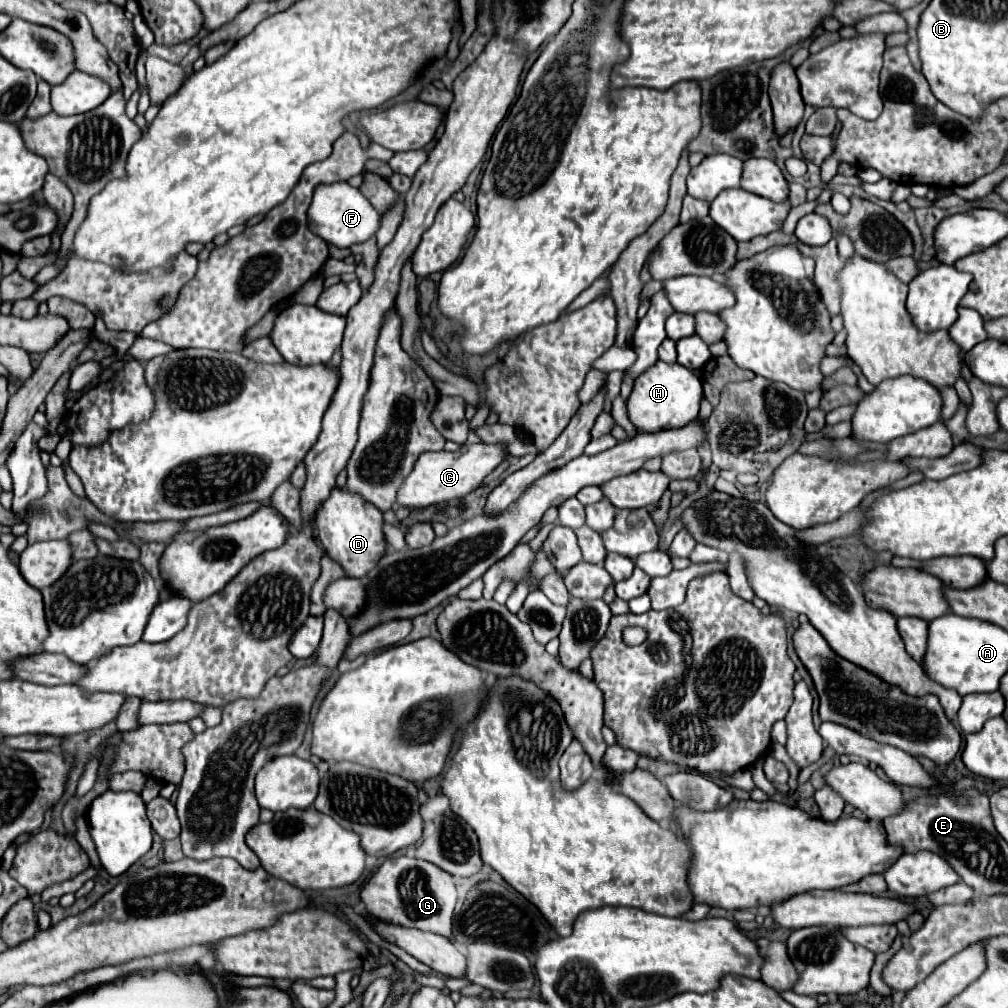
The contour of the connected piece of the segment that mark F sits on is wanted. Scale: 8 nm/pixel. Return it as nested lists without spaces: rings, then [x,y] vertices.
[[[347,182],[317,186],[309,212],[311,212],[311,220],[309,220],[311,232],[315,232],[317,236],[321,236],[323,240],[327,240],[337,248],[349,248],[353,244],[365,242],[373,238],[381,226],[381,214],[375,208],[371,208],[371,202]]]

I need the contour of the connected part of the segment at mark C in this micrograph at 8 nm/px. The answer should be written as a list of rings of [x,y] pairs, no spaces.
[[[463,444],[457,452],[427,452],[421,454],[415,462],[411,474],[403,480],[397,492],[397,504],[407,508],[427,508],[433,504],[451,502],[455,498],[463,498],[471,490],[475,490],[483,478],[505,460],[507,450],[499,444]]]

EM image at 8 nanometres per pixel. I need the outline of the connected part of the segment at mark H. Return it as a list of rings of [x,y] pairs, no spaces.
[[[659,360],[657,364],[647,368],[641,376],[635,378],[633,392],[627,400],[627,412],[629,420],[635,424],[637,430],[659,432],[667,428],[683,428],[697,418],[701,398],[703,398],[703,386],[693,370],[683,368],[677,362],[667,364]]]

